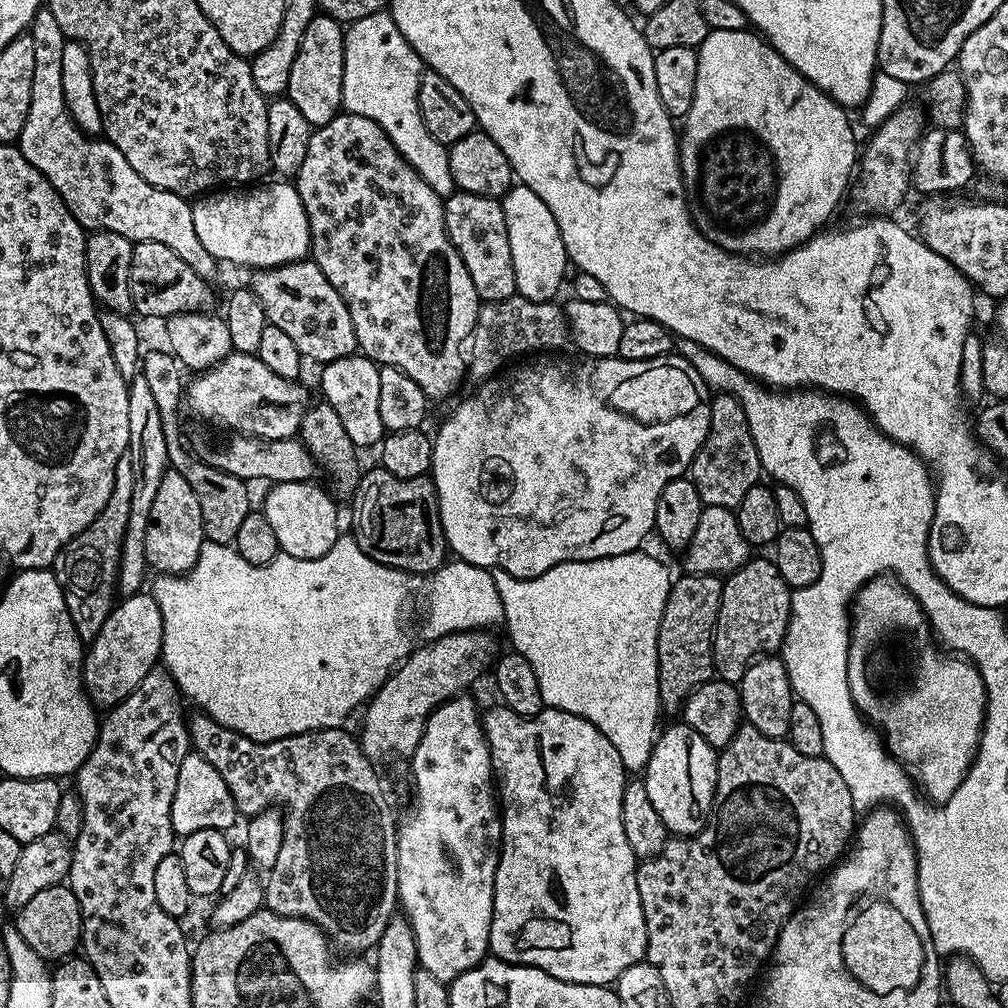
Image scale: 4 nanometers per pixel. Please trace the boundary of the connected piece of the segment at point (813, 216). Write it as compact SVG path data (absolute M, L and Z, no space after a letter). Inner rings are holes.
M713 28L709 31L708 37L701 42L696 57L698 78L694 86L694 102L690 106L688 115L683 117L682 131L678 136L680 178L684 182L684 195L688 198L688 209L692 211L692 221L696 223L696 229L722 250L749 258L775 258L789 252L791 248L797 248L799 244L805 244L827 225L824 223L835 214L844 191L847 188L849 191L850 181L858 164L858 144L856 148L856 136L852 133L851 122L848 121L849 113L841 104L831 100L818 85L807 80L802 74L798 74L798 70L794 70L794 66L790 66L790 62L786 62L786 58L777 54L771 44L761 39L755 31Z

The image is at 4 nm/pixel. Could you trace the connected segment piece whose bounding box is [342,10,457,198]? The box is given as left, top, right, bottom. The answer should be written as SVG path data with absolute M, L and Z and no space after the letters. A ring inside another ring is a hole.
M385 10L378 14L366 14L366 18L358 18L347 25L344 34L344 65L342 66L342 108L343 111L362 114L362 118L370 118L382 126L382 130L394 142L398 154L414 169L421 178L442 198L447 198L457 191L454 174L450 174L448 148L437 142L426 130L426 122L422 122L422 114L418 106L418 82L426 70L426 65L402 38L398 30L398 22L394 22L391 11Z

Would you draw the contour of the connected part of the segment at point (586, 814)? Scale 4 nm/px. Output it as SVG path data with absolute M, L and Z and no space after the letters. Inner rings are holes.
M497 706L483 713L482 723L502 809L500 861L488 939L491 955L508 964L537 968L568 984L615 985L622 970L641 963L648 950L636 881L638 858L626 838L626 826L622 826L626 769L618 750L598 726L557 708L545 708L537 716L519 716Z

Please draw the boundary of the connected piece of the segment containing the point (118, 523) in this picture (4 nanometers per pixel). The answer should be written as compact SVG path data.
M125 454L118 458L118 466L114 470L114 490L110 490L110 499L106 506L56 556L54 571L56 581L62 586L62 594L66 598L66 610L70 610L70 618L74 622L74 630L81 641L90 642L102 630L102 622L112 612L118 600L116 579L120 569L120 551L122 550L122 534L126 534L126 521L130 519L130 497L134 477L130 466L130 458Z

